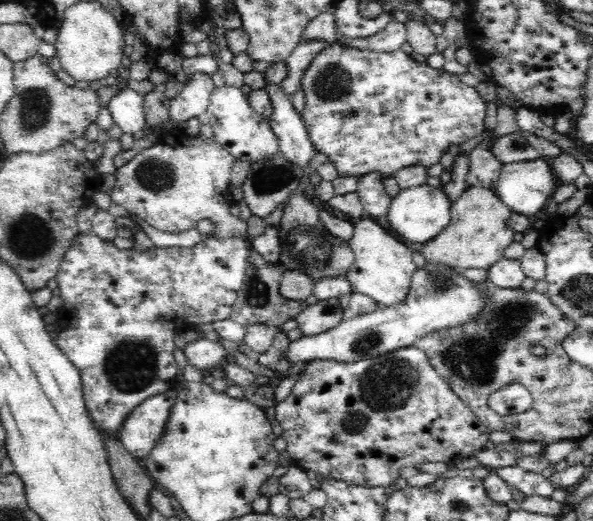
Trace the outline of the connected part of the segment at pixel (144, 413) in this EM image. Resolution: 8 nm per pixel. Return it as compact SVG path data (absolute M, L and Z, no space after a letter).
M176 388L147 398L123 421L118 431L125 449L138 459L151 453L154 445L162 438L169 412L174 406Z

